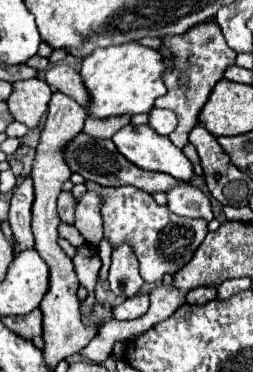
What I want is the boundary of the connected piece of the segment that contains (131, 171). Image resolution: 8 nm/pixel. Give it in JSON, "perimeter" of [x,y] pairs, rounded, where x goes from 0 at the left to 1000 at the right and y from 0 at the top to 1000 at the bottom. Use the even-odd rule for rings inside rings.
{"perimeter":[[[332,355],[292,366],[253,392],[253,430],[285,462],[300,462],[300,468],[332,473],[332,484],[379,489],[395,500],[451,500],[451,505],[458,500],[538,500],[569,516],[656,516],[696,489],[696,478],[648,473],[640,462],[585,462],[585,457],[538,452],[530,441],[506,441],[506,430],[490,430],[490,419],[474,419],[474,409],[458,409],[443,376],[372,376],[356,366],[340,366]]]}

